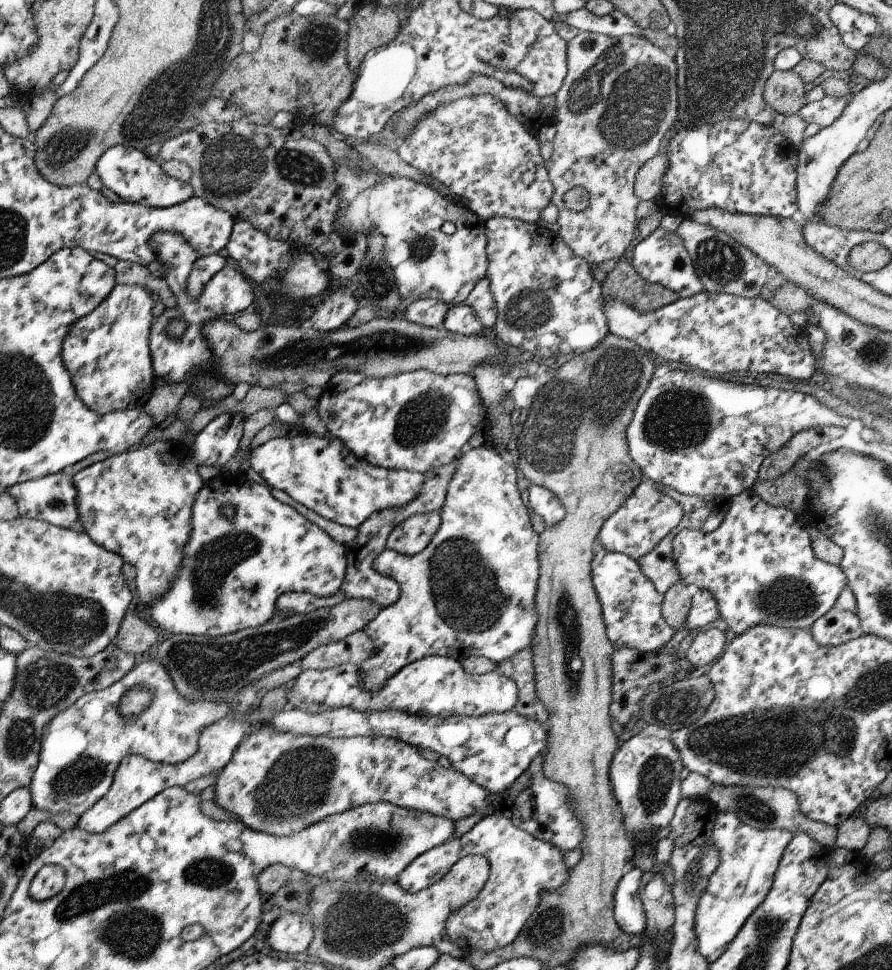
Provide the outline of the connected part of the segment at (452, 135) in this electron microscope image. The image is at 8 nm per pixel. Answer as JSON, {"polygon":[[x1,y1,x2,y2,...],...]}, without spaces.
{"polygon":[[484,93,437,106,436,110,426,113,415,124,415,129,394,147,404,162,466,201,468,208,482,220,506,217,538,225,542,210,550,204,555,193,545,161,540,155,539,141,538,136,528,132,523,122,508,112,500,99]]}

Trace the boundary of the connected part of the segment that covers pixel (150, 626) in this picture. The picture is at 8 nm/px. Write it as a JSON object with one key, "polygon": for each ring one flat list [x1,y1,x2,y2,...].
{"polygon":[[132,612,123,618,120,626,117,645,130,654,142,654,146,652,158,640,158,630,156,625,149,619,139,618]]}

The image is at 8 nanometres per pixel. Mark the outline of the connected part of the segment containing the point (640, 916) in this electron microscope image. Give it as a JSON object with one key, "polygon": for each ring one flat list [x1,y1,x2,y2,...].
{"polygon":[[627,869,618,881,614,893,614,916,618,926,629,935,642,935,647,925,646,913,640,900,640,883,644,871]]}

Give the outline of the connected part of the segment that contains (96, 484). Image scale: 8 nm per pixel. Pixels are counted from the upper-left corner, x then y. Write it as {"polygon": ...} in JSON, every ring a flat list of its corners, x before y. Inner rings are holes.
{"polygon":[[156,441,147,447,124,451,72,472,72,477,78,488,81,527,96,544,119,554,124,562,136,567,134,589,138,603,148,605,164,596,175,585,178,572,183,568,183,556,187,542,191,540,195,498,203,488,204,481,198,474,192,448,183,441]]}

